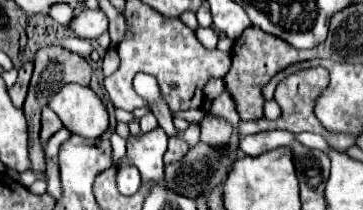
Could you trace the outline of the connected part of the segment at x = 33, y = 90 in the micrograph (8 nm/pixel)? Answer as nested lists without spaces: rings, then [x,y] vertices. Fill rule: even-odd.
[[[47,46],[47,48],[41,48],[37,54],[35,54],[35,72],[33,72],[33,78],[31,78],[31,86],[29,86],[29,92],[27,92],[27,100],[23,104],[23,112],[25,112],[25,118],[27,118],[27,124],[29,124],[29,156],[31,156],[31,164],[33,164],[33,170],[45,170],[45,156],[43,156],[43,146],[39,142],[39,118],[41,118],[41,108],[49,102],[49,98],[59,90],[65,84],[69,82],[77,82],[81,86],[89,86],[91,80],[91,66],[85,58],[81,58],[79,54],[73,54],[65,48],[59,48],[59,46]]]

